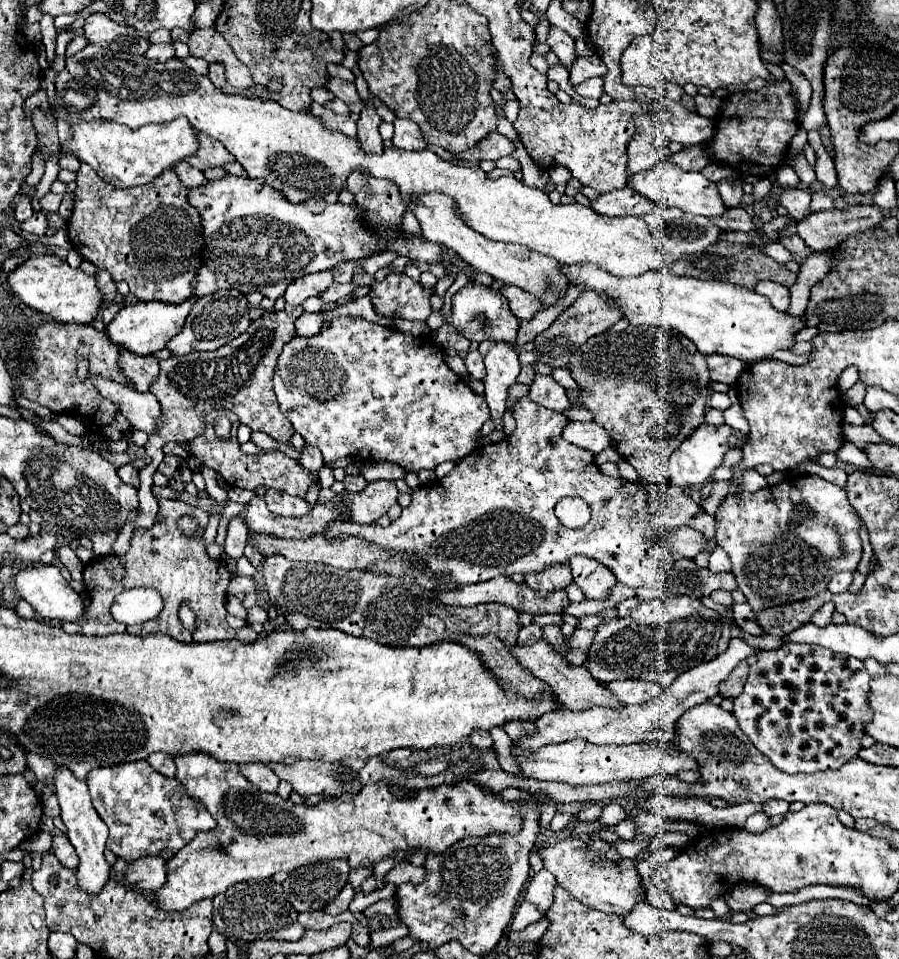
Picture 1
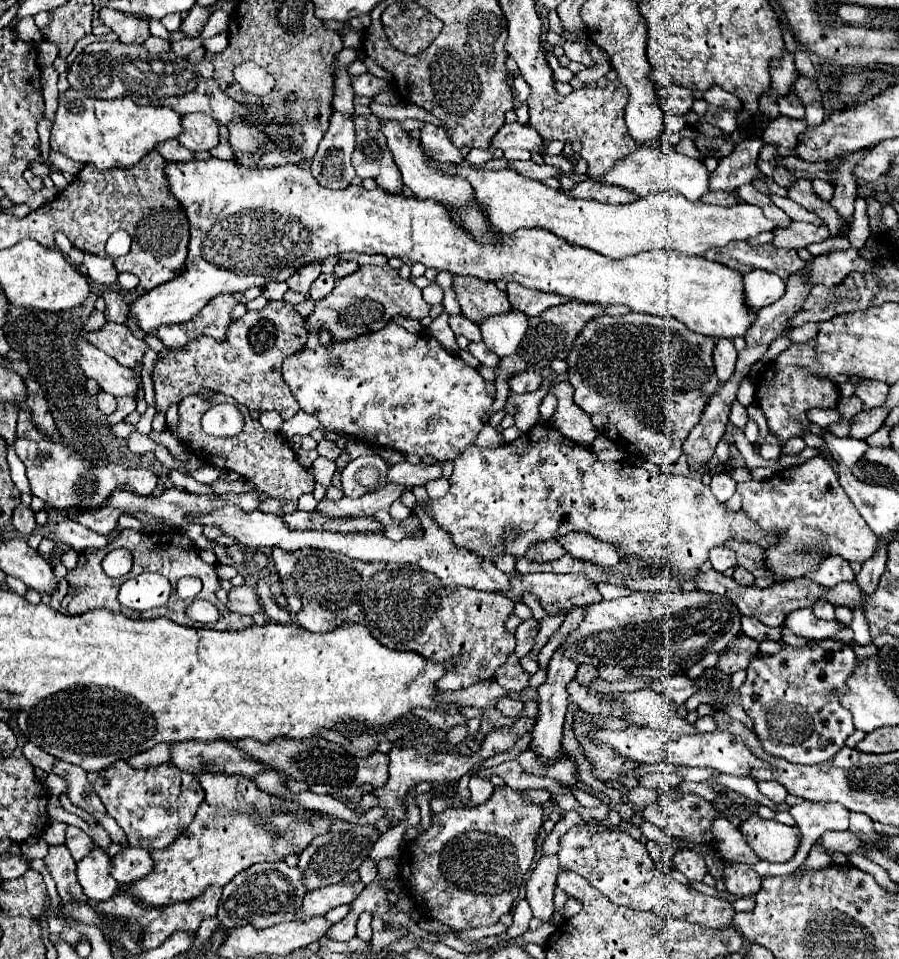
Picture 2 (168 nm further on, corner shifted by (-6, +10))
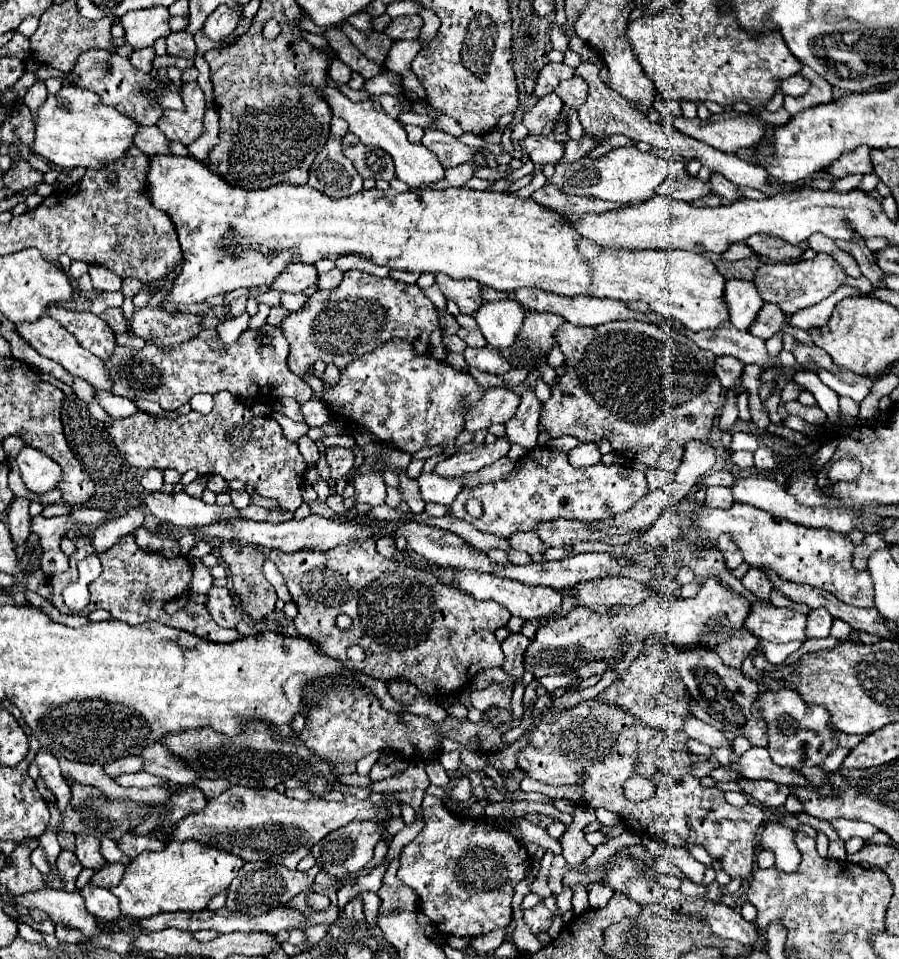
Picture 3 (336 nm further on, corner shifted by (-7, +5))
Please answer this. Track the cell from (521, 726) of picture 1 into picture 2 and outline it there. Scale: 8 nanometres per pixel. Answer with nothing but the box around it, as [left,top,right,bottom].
[497,697,523,717]

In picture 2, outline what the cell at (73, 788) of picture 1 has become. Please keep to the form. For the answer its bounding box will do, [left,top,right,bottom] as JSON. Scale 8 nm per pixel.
[77,845,117,901]

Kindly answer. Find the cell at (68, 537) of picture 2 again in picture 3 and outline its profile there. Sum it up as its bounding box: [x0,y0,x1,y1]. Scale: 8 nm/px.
[92,508,144,550]

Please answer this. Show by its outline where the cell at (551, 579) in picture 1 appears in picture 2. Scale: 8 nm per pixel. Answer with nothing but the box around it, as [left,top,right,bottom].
[525,541,565,563]

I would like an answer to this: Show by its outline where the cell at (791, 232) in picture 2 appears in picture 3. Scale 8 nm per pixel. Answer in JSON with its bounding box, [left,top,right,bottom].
[746,234,808,262]

